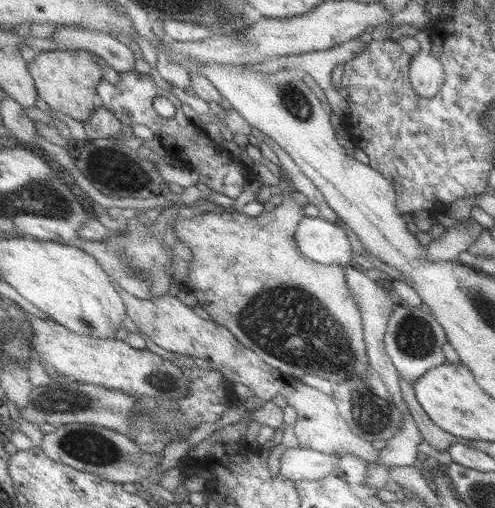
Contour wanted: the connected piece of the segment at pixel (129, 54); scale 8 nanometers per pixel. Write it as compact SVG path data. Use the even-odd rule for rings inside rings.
M62 27L56 29L52 38L61 50L86 50L96 54L117 73L134 70L137 61L131 47L117 41L109 33L89 31L83 27Z

